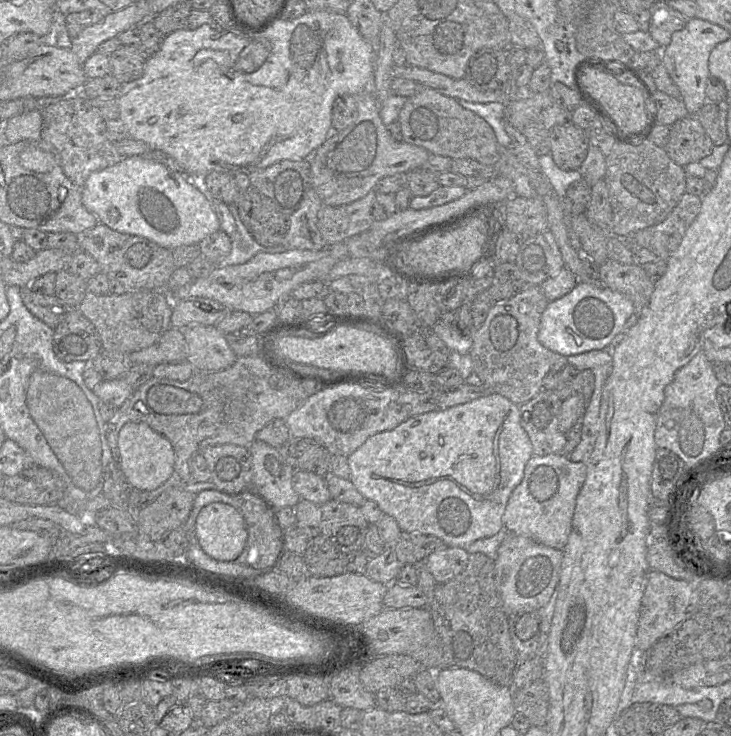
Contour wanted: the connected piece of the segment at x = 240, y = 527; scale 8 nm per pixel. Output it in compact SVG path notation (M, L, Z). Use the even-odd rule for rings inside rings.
M213 502L204 506L196 519L196 538L211 558L231 561L242 553L248 530L242 514L233 506Z

